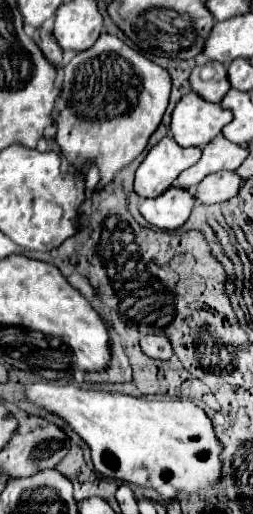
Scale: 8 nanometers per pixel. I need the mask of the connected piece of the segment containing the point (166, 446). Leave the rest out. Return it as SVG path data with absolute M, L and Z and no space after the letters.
M36 382L36 384L30 384L26 386L24 390L26 398L40 410L44 412L50 412L58 418L62 418L64 422L68 422L72 426L72 430L90 446L90 452L92 452L92 462L94 462L94 468L102 474L102 476L108 476L108 478L116 478L116 480L122 480L122 482L130 482L130 484L136 484L136 486L150 486L154 490L158 490L162 484L170 484L174 486L176 490L184 490L184 492L198 492L200 488L204 486L212 486L220 480L220 442L216 440L216 434L214 434L214 428L212 428L212 422L210 418L204 414L202 408L198 408L192 400L144 400L144 398L132 398L132 396L126 396L126 394L120 394L120 392L104 392L104 390L82 390L82 388L76 388L72 384L54 384L54 382Z

